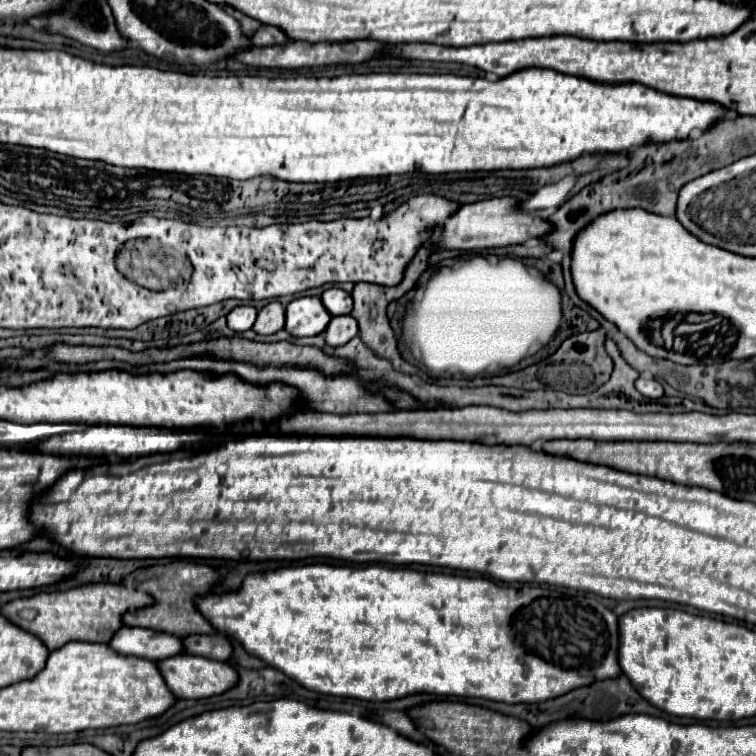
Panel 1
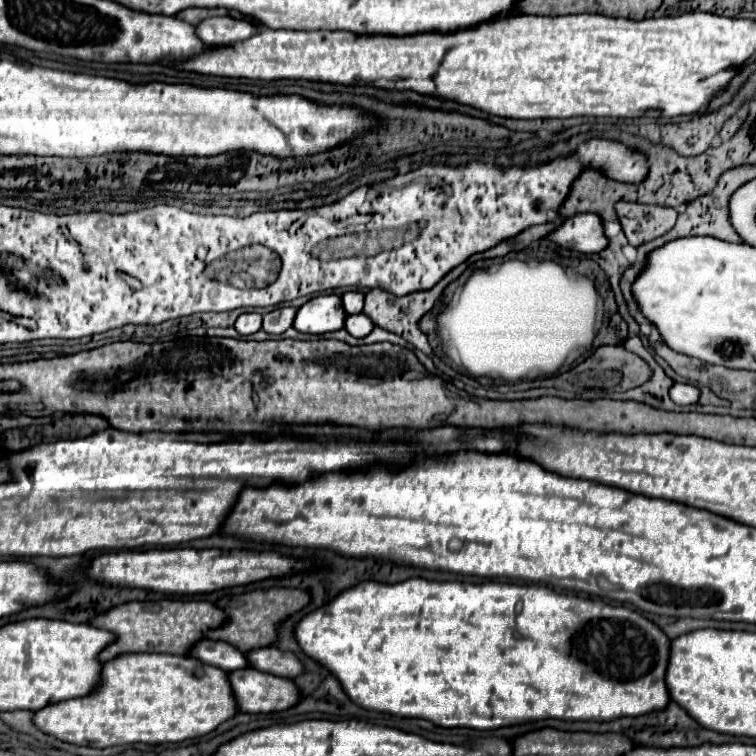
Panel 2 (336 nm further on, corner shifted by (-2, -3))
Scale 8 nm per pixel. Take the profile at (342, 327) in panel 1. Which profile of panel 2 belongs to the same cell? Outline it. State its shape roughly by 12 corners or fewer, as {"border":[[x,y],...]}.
{"border":[[365,314],[347,316],[345,330],[355,338],[371,334],[375,324]]}

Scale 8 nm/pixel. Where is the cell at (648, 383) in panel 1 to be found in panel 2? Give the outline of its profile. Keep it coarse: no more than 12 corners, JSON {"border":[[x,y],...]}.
{"border":[[673,384],[669,396],[675,404],[695,404],[699,388]]}

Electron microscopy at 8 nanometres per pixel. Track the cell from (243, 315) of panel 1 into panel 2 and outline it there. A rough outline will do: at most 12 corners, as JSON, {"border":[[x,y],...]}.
{"border":[[257,312],[241,314],[235,330],[241,336],[261,330],[263,316]]}

